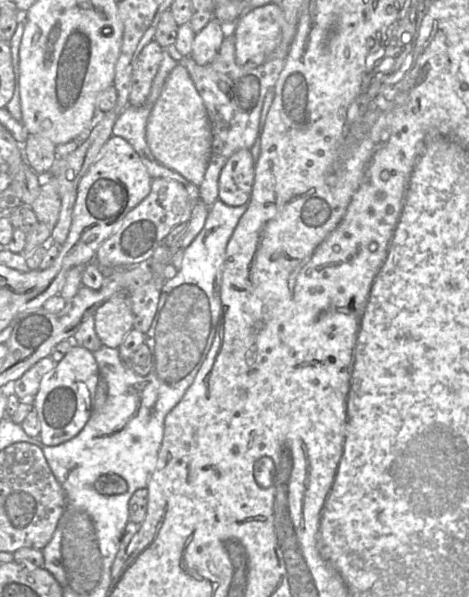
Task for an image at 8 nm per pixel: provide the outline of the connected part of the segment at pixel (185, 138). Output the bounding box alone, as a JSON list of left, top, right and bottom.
[146,63,212,186]

